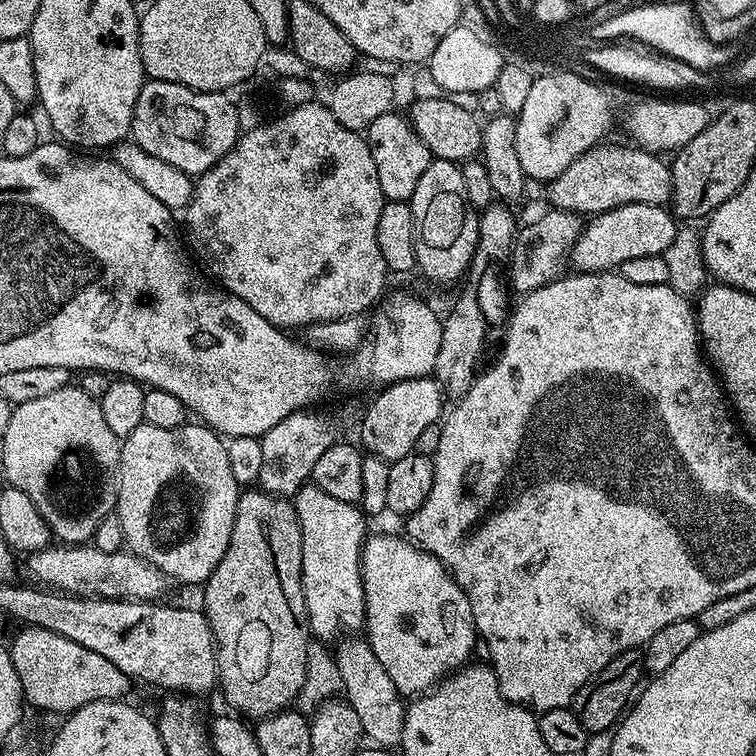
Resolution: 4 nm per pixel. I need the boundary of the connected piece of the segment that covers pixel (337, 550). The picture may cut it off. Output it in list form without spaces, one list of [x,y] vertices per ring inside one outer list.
[[[311,482],[295,489],[294,503],[302,530],[300,581],[308,611],[309,633],[320,642],[335,641],[345,634],[359,633],[364,626],[364,583],[360,555],[366,539],[365,513],[357,505],[341,502]]]

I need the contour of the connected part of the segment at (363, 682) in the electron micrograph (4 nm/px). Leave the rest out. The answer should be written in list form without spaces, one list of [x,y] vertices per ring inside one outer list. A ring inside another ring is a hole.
[[[344,638],[336,646],[334,655],[338,662],[338,674],[342,674],[342,686],[344,687],[342,696],[350,706],[354,706],[354,714],[358,714],[361,733],[367,739],[369,736],[372,739],[369,741],[373,745],[382,748],[391,749],[393,746],[399,745],[404,725],[405,697],[401,696],[394,686],[390,674],[386,674],[382,662],[378,662],[367,639]]]

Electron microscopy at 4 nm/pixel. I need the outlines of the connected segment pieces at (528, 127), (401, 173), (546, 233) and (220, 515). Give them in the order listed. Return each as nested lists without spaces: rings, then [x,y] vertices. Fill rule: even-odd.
[[[563,70],[560,74],[546,74],[533,79],[530,95],[522,106],[516,120],[516,149],[518,162],[522,162],[522,170],[529,181],[544,180],[550,182],[574,162],[586,150],[597,147],[611,130],[614,117],[608,112],[608,104],[604,104],[604,96],[586,82],[586,75],[576,70]],[[540,152],[548,152],[548,160]]]
[[[388,111],[370,122],[366,129],[366,139],[370,158],[374,158],[374,166],[378,169],[378,183],[382,185],[385,201],[408,202],[411,201],[422,174],[426,174],[426,166],[432,164],[434,157],[426,142],[422,142],[422,138],[412,129],[412,122],[407,115],[400,113],[399,116],[397,112]]]
[[[552,208],[545,216],[538,217],[533,224],[528,224],[525,228],[523,225],[517,231],[516,241],[512,243],[510,265],[512,264],[512,272],[516,277],[511,277],[511,291],[527,294],[565,275],[566,265],[572,255],[574,242],[580,237],[581,227],[582,220],[577,213],[561,208]]]
[[[189,422],[174,430],[162,430],[158,426],[142,423],[130,435],[123,437],[120,446],[120,467],[115,475],[116,511],[114,520],[120,523],[120,532],[124,535],[125,542],[128,543],[125,544],[127,551],[154,566],[158,566],[158,570],[162,570],[169,581],[181,580],[184,584],[203,585],[205,580],[212,577],[214,566],[218,566],[218,562],[222,562],[222,554],[226,554],[226,550],[230,546],[230,534],[234,530],[236,507],[242,488],[241,485],[236,485],[236,472],[232,469],[232,460],[228,457],[223,443],[225,444],[225,441],[217,433],[200,422]]]

